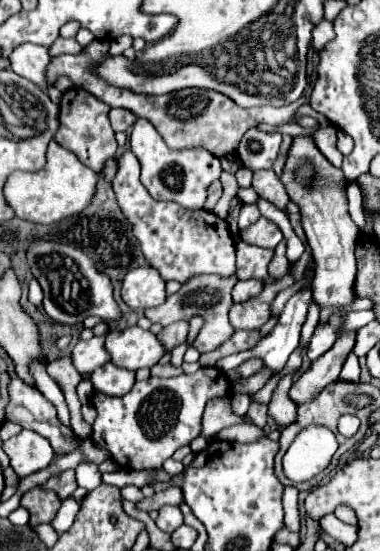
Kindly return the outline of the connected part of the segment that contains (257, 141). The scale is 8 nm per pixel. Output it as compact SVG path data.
M248 129L238 145L238 157L242 165L252 171L270 169L276 161L280 141L280 133L262 133L256 129Z

